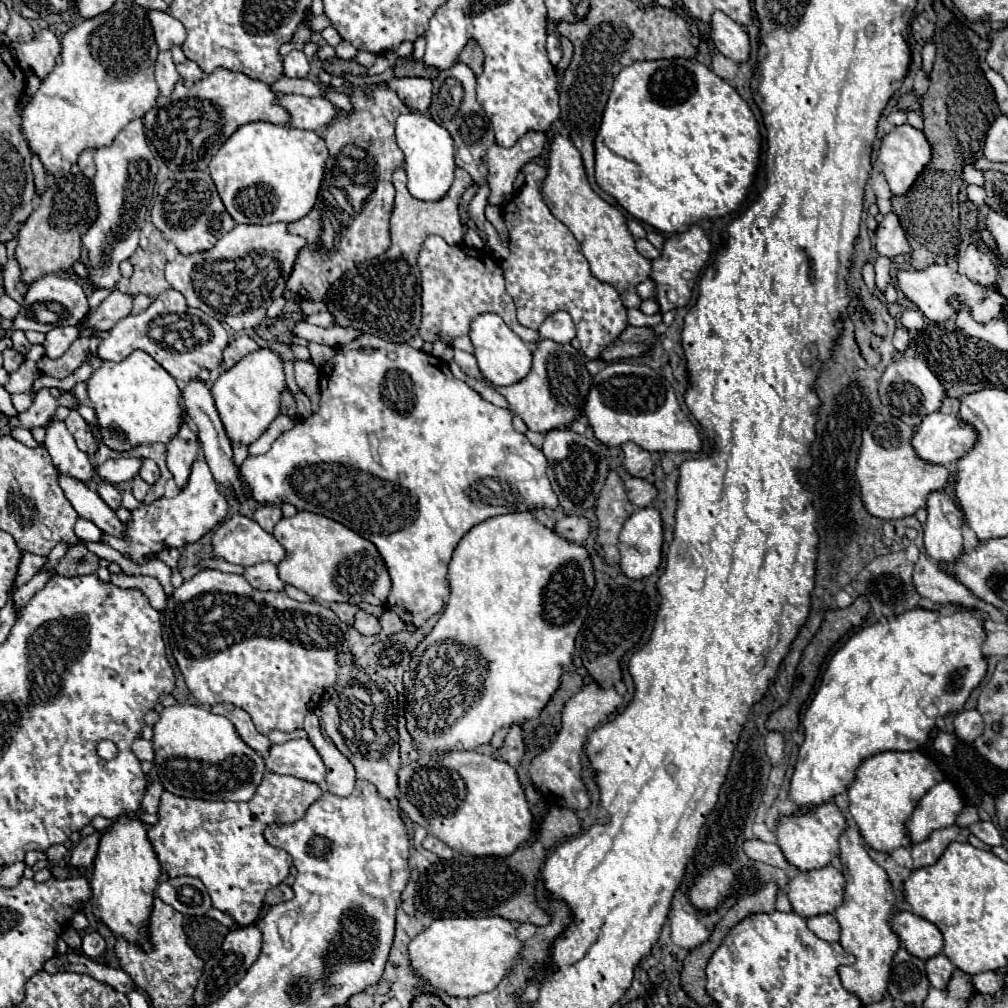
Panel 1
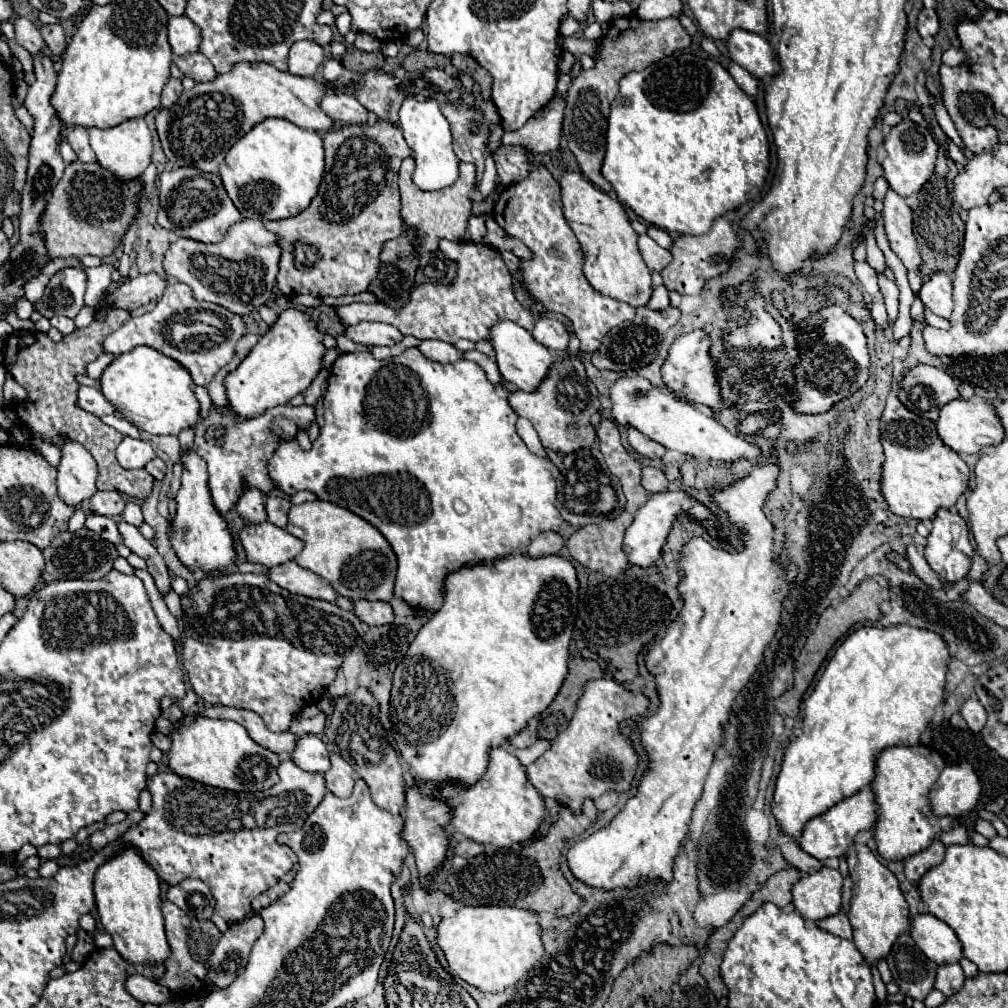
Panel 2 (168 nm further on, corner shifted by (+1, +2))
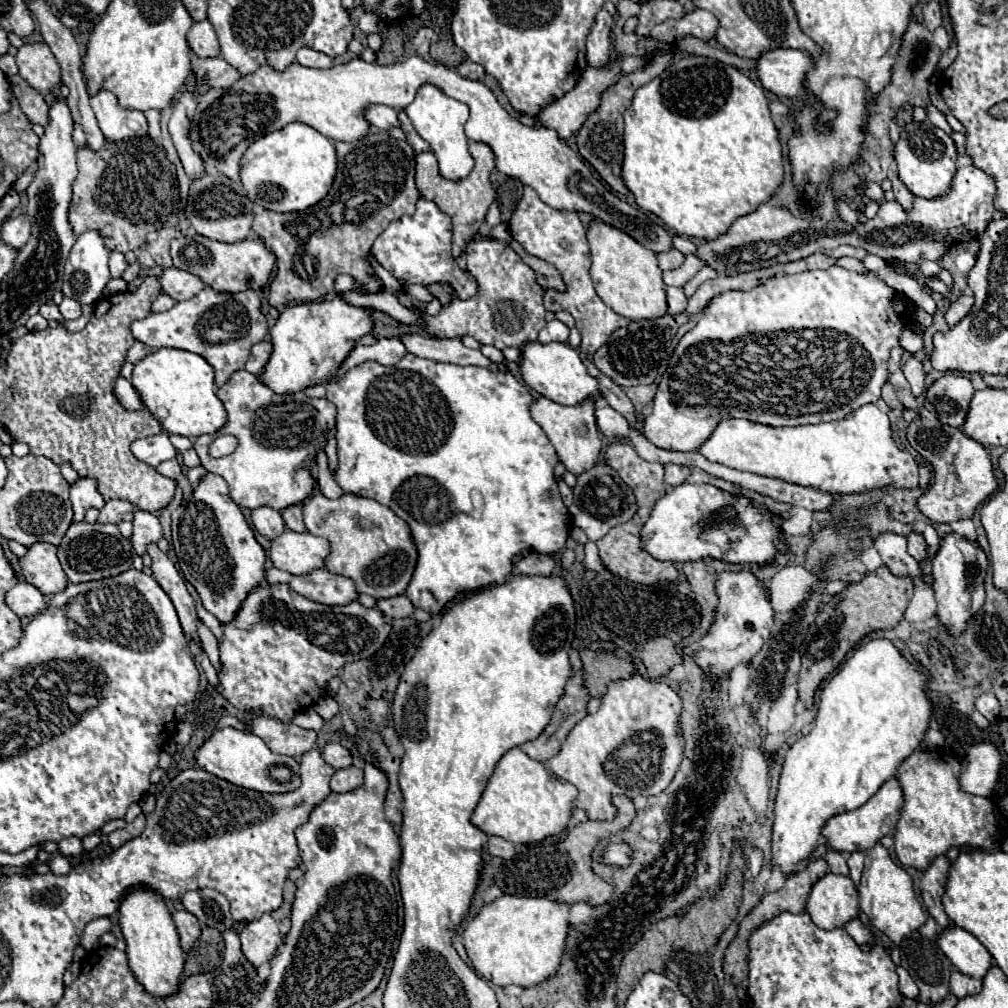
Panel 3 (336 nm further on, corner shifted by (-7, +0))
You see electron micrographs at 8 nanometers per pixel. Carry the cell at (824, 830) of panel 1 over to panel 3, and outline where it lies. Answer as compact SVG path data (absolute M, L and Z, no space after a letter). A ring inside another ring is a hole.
M890 778L888 782L882 784L882 788L860 808L852 812L844 812L838 816L832 816L824 828L822 836L826 838L828 846L836 852L866 852L870 850L882 836L886 836L898 822L900 818L900 808L902 808L902 790L896 778Z

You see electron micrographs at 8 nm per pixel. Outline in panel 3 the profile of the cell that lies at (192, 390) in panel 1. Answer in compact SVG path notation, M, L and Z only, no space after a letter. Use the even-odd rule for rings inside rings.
M260 506L260 508L252 510L252 522L254 522L254 528L262 536L266 536L268 540L280 536L286 528L280 512L274 510L274 508L268 508L268 506Z

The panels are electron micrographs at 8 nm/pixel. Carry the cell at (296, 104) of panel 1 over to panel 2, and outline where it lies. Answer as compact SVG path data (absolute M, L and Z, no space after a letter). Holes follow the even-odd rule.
M328 94L322 100L322 110L340 124L364 124L368 110L350 94Z

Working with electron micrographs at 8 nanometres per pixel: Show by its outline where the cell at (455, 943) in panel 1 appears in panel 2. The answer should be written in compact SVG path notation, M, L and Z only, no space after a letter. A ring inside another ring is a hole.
M462 906L456 916L444 918L438 926L438 946L446 956L448 972L454 978L480 988L482 992L502 992L512 984L518 984L544 954L540 936L542 928L538 924L538 914L514 906Z

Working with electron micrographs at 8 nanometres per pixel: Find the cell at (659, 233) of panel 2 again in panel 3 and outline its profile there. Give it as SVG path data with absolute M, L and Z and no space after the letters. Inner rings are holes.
M674 235L672 239L672 245L675 249L682 252L685 256L694 254L697 246L692 243L688 238Z

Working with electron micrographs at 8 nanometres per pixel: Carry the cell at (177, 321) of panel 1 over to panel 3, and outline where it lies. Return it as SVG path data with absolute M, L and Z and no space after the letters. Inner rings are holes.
M204 288L190 300L176 302L172 310L150 314L144 320L132 322L130 332L134 340L150 348L178 348L202 356L216 374L216 386L220 388L234 372L244 370L252 344L264 340L268 326L260 310L260 296L254 290L240 294L216 294L212 288Z

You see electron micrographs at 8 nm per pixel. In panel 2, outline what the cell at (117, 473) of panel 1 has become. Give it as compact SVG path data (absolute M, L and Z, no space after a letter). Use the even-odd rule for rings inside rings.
M126 436L116 448L116 458L118 458L120 466L132 470L132 468L144 468L150 460L156 458L156 452L150 442L134 440L134 438Z

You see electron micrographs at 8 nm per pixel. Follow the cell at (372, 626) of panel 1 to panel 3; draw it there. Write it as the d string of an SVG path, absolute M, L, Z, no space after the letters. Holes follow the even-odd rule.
M396 596L396 598L386 598L378 600L376 608L384 614L384 618L408 618L414 612L412 602L406 596Z

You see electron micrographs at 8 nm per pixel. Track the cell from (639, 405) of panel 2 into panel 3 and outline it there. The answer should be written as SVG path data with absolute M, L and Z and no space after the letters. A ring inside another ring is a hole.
M866 404L852 418L794 428L772 428L748 420L726 418L696 450L710 462L728 468L782 478L800 486L814 486L830 494L868 492L876 486L916 488L918 466L908 452L898 450L890 434L888 414L876 404Z

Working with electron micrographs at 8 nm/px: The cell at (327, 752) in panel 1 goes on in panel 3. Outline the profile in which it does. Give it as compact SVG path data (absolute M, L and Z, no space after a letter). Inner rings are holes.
M348 766L348 768L342 768L342 770L336 770L334 776L332 776L332 790L334 792L352 792L356 790L364 780L364 772L362 768L356 768L356 766Z

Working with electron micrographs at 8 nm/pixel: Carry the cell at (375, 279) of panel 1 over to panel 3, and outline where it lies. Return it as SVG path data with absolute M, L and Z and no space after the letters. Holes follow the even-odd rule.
M472 142L472 158L474 158L474 168L464 180L448 182L440 178L436 170L436 156L432 152L422 152L416 156L416 188L420 192L420 198L424 200L434 200L436 206L452 218L452 256L458 258L464 252L466 242L480 230L484 224L484 216L488 212L488 206L494 202L494 188L490 184L490 172L494 170L494 154L488 146L480 142Z

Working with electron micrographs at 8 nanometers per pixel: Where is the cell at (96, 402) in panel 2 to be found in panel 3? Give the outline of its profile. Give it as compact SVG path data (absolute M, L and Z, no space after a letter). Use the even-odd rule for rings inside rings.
M118 378L114 384L114 396L126 410L142 410L144 404L140 402L136 390L132 390L132 384L126 378Z

